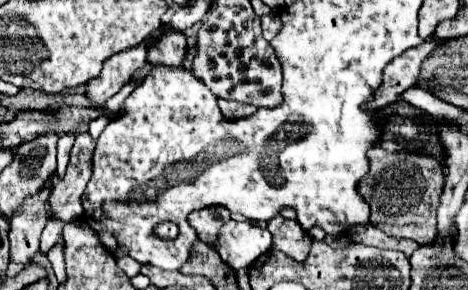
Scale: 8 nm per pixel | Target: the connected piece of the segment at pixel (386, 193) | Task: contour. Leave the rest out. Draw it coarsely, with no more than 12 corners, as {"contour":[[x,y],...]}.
{"contour":[[368,153],[370,223],[430,245],[444,173],[434,157]]}

